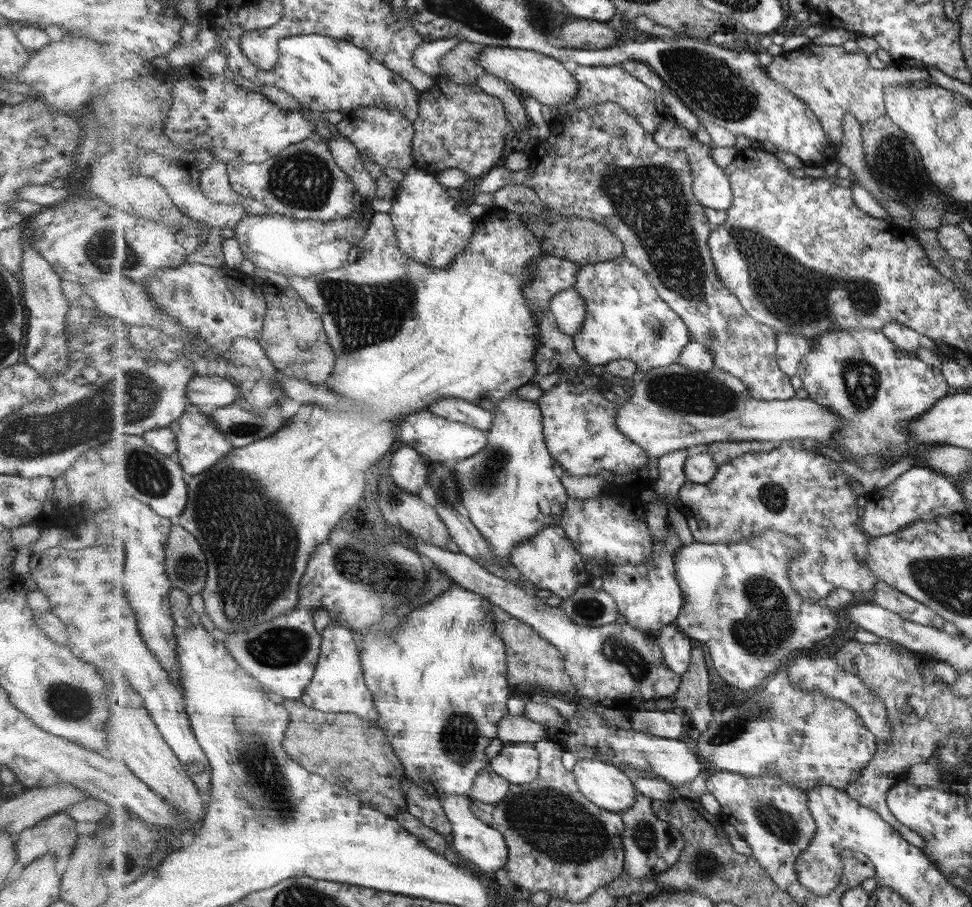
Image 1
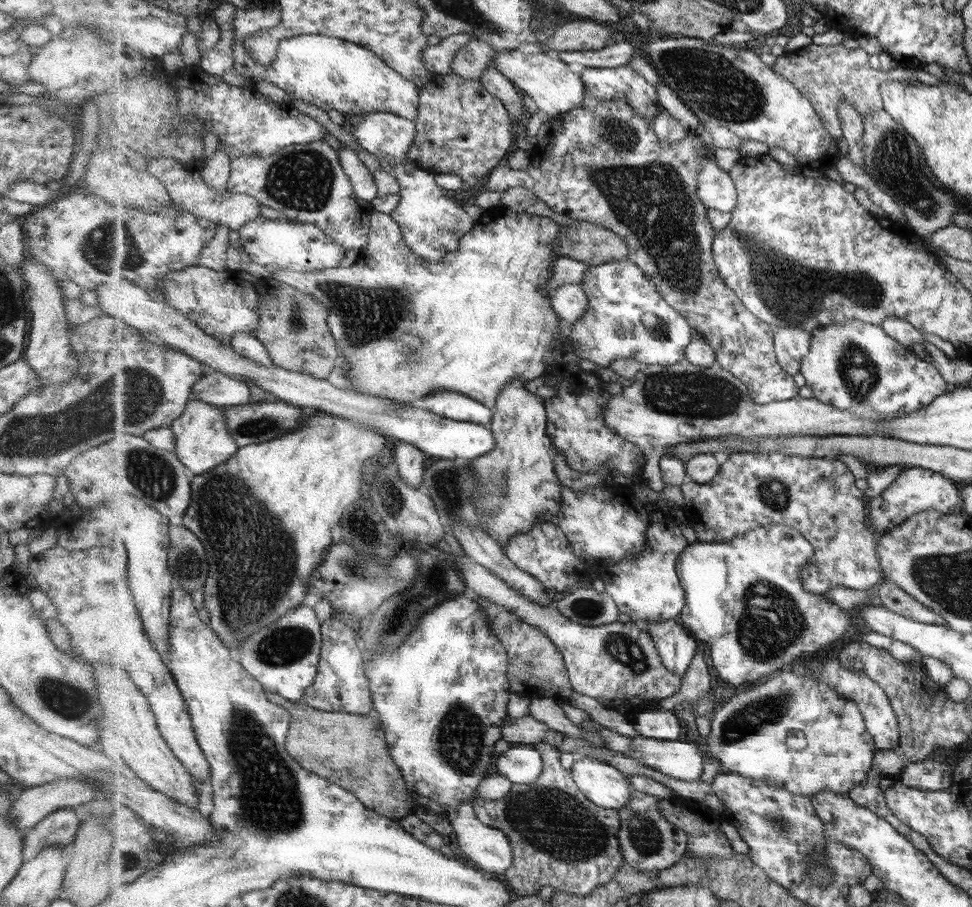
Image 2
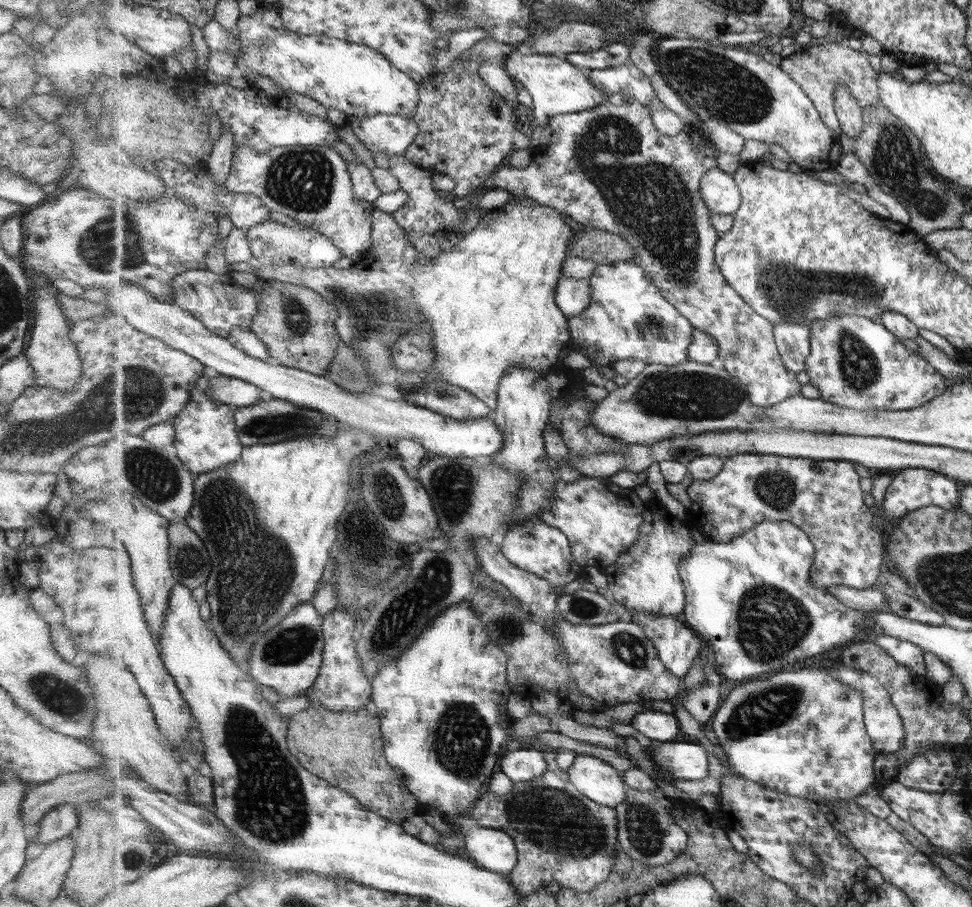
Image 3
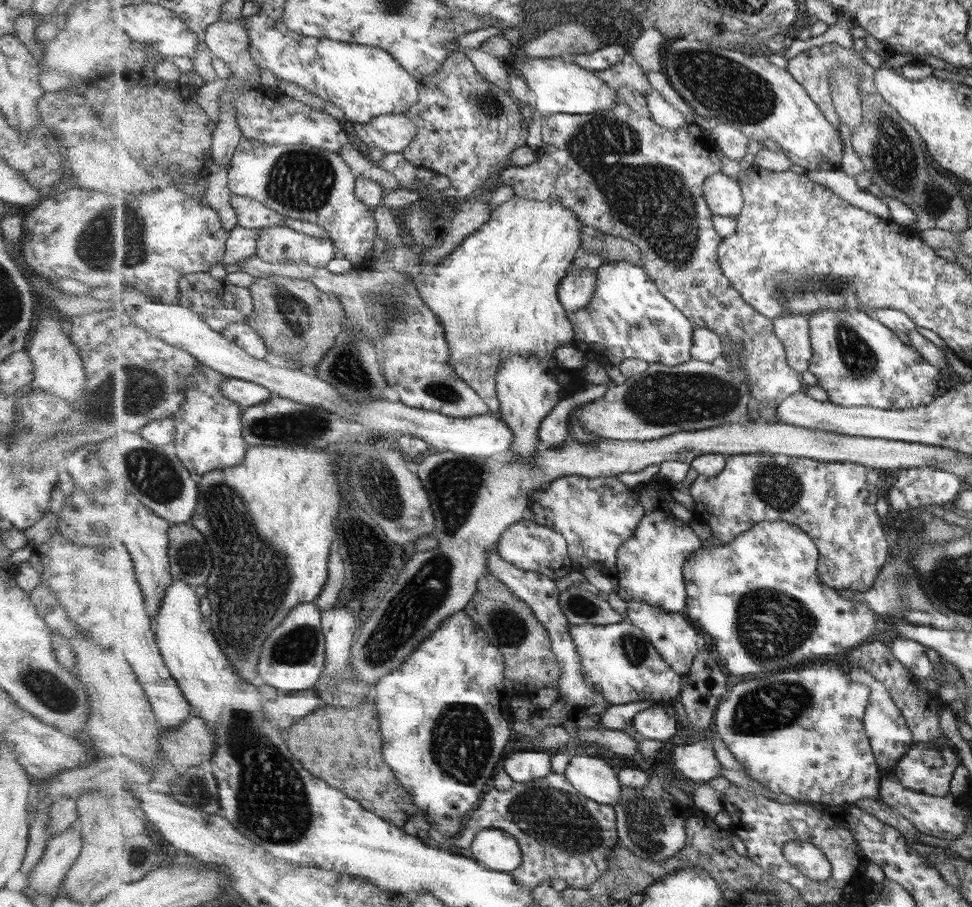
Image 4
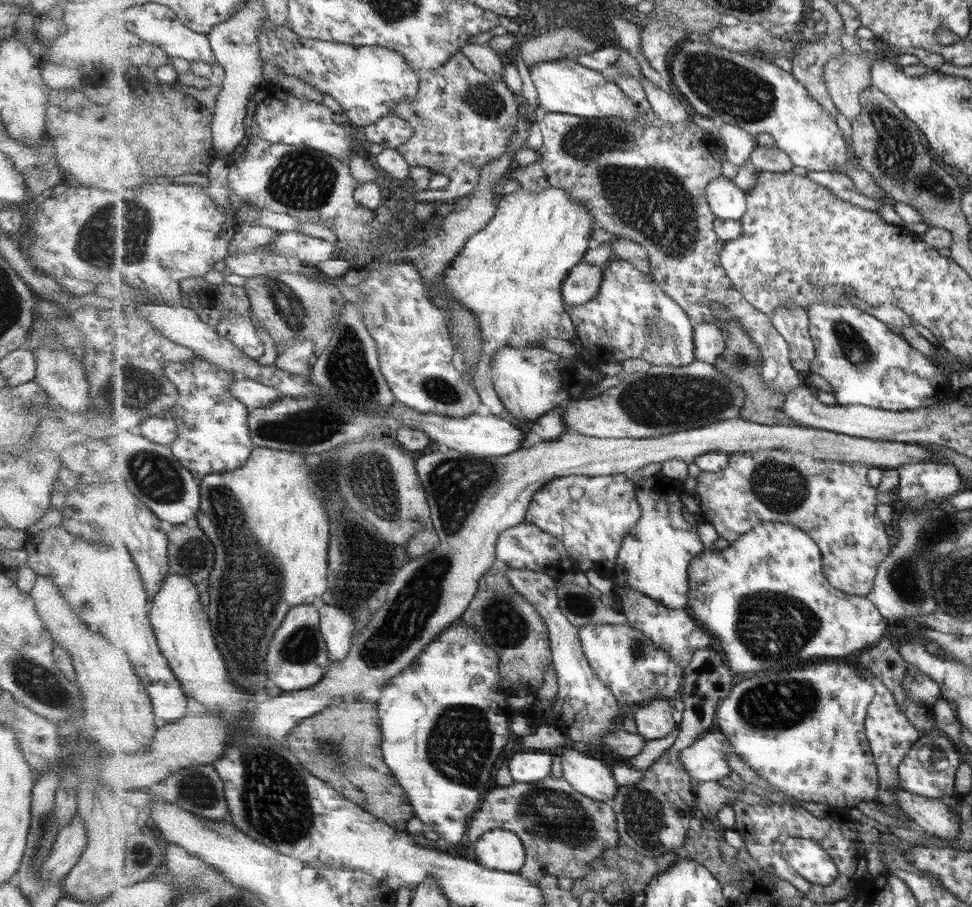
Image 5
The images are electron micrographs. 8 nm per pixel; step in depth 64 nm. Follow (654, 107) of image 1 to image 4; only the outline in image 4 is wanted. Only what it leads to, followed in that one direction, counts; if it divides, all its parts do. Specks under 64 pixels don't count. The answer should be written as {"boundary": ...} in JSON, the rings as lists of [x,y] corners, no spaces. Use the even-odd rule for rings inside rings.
{"boundary":[[[630,53],[615,67],[599,70],[598,77],[617,91],[624,86],[630,86],[633,90],[642,92],[645,97],[649,95],[653,87],[648,74]]]}

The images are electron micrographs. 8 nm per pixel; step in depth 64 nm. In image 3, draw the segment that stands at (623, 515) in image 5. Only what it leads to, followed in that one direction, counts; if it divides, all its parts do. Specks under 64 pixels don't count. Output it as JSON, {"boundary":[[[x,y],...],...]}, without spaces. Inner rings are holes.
{"boundary":[[[581,477],[573,483],[567,483],[559,479],[556,484],[556,495],[554,504],[550,508],[544,508],[541,520],[547,524],[555,525],[560,528],[568,537],[572,546],[572,552],[575,560],[584,567],[593,566],[593,561],[599,566],[611,566],[616,563],[618,558],[626,552],[626,548],[635,545],[639,541],[639,535],[642,534],[643,512],[646,510],[647,502],[644,502],[637,496],[634,488],[621,488],[605,478]]]}

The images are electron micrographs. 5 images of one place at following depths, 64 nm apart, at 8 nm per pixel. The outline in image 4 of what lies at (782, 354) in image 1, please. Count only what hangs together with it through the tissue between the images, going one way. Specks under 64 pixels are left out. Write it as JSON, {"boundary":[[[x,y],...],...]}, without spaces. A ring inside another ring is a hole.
{"boundary":[[[786,314],[774,321],[774,330],[777,337],[783,341],[787,351],[787,358],[791,368],[797,372],[805,372],[808,370],[810,360],[813,358],[814,350],[810,338],[810,317],[807,314]]]}

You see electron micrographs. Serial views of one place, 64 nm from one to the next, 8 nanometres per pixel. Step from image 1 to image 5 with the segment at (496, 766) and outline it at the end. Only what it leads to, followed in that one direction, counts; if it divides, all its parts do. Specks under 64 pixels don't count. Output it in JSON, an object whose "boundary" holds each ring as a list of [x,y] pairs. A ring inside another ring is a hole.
{"boundary":[[[527,750],[509,759],[510,779],[519,783],[537,783],[551,777],[554,754],[542,750]]]}

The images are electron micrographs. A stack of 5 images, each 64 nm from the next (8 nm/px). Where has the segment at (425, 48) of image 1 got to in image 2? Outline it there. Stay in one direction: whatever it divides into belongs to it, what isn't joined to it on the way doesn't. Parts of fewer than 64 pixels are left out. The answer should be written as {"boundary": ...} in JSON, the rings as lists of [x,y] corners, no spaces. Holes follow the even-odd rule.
{"boundary":[[[455,34],[442,40],[431,42],[431,46],[422,52],[422,59],[425,62],[425,68],[436,75],[447,75],[452,72],[454,56],[469,43],[475,39],[472,34]]]}

